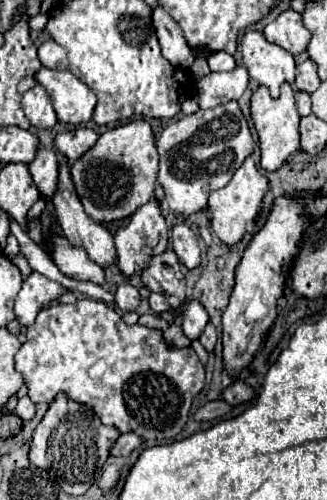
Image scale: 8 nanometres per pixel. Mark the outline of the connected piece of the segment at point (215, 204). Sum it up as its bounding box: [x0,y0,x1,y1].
[207,156,269,246]

